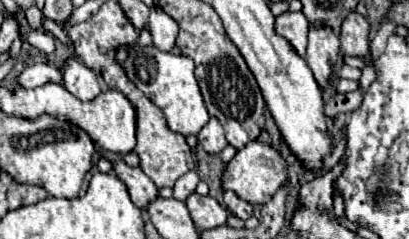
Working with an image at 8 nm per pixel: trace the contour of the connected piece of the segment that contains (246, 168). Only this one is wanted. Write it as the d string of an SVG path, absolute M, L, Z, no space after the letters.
M257 140L249 142L245 148L237 150L233 160L227 164L223 172L223 188L233 190L239 198L247 200L249 204L265 204L273 194L287 182L287 162L285 158L271 148L269 144L261 144Z

